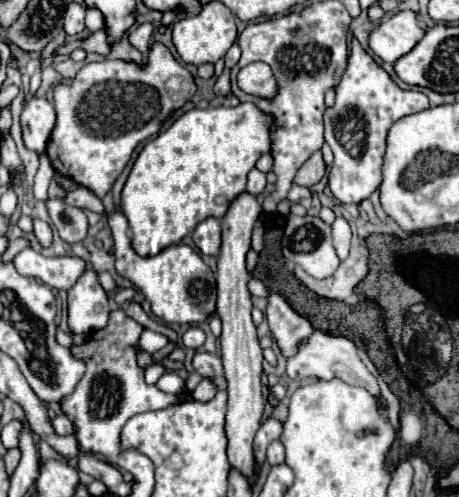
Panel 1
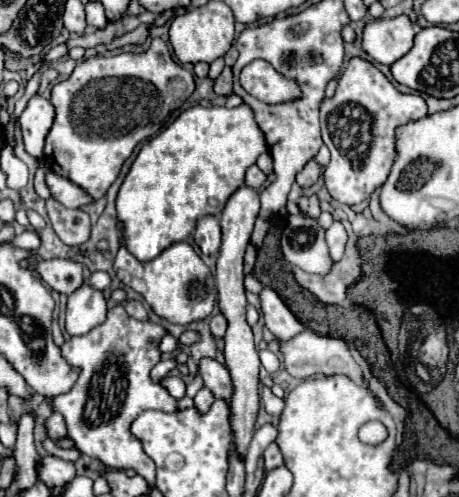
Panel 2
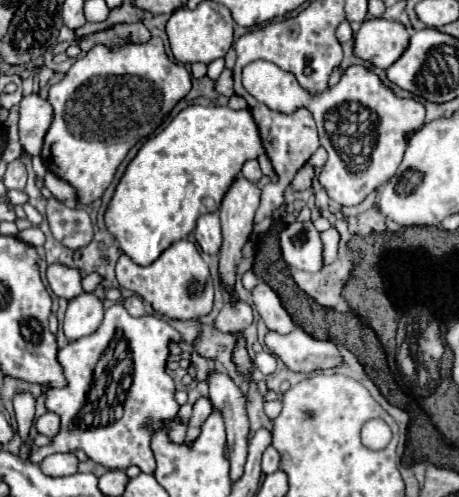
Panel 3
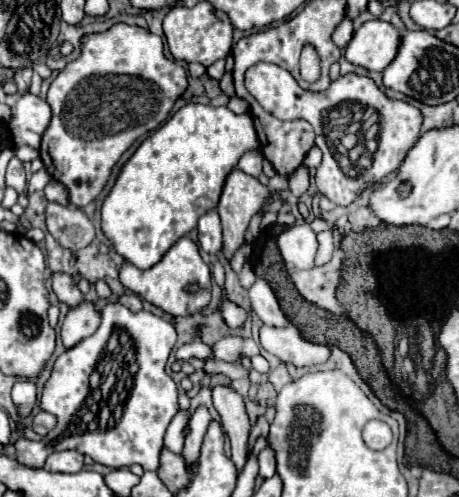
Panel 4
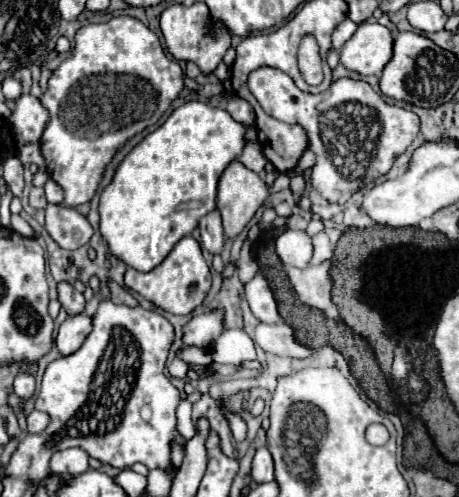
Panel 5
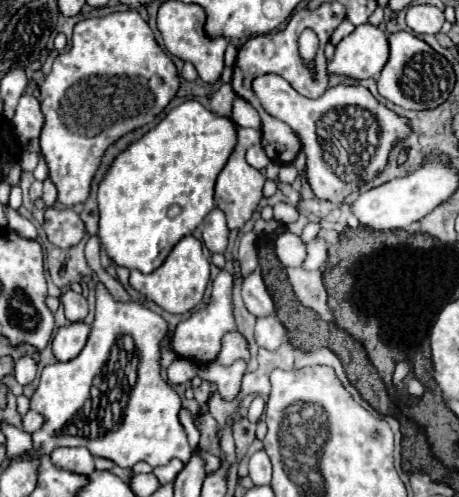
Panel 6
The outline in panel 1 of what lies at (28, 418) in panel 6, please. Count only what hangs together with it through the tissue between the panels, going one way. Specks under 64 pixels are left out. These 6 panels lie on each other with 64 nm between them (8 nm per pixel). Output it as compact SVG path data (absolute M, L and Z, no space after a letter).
M58 414L58 416L52 420L52 426L54 426L54 432L60 434L60 436L66 436L66 434L72 434L72 432L74 432L72 422L70 422L64 414Z

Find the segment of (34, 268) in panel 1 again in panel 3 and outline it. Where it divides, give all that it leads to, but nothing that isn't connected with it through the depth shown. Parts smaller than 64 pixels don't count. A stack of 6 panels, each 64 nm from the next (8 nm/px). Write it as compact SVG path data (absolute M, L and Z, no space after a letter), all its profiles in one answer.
M52 264L52 266L48 266L46 276L48 276L52 292L58 298L72 300L72 298L82 294L82 286L80 286L80 278L82 276L80 276L78 270L62 266L62 264Z

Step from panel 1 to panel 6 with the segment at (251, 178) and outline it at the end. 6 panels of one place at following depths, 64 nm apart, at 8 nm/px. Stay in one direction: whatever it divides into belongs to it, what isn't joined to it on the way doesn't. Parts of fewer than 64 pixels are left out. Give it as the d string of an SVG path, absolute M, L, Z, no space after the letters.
M262 144L250 146L248 152L246 152L246 160L248 160L250 166L254 166L254 168L258 168L258 170L262 170L262 168L266 168L266 166L270 164L270 160L268 160L268 156L266 156Z

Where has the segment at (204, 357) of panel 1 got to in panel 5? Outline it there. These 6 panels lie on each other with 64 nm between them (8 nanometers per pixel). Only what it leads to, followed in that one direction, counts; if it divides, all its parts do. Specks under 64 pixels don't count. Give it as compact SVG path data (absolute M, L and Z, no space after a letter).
M240 414L230 416L230 428L232 428L232 434L238 442L246 438L246 422L240 418Z

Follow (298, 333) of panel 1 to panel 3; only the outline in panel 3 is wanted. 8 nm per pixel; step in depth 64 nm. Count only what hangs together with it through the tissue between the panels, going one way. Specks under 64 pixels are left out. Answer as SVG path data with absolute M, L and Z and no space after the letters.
M258 282L256 288L252 290L252 300L254 300L254 308L260 314L260 318L264 320L264 324L280 334L288 334L296 328L296 324L292 322L292 318L288 316L288 312L284 310L284 306L280 304L280 298L276 296L276 292L272 288L268 288L268 284Z

